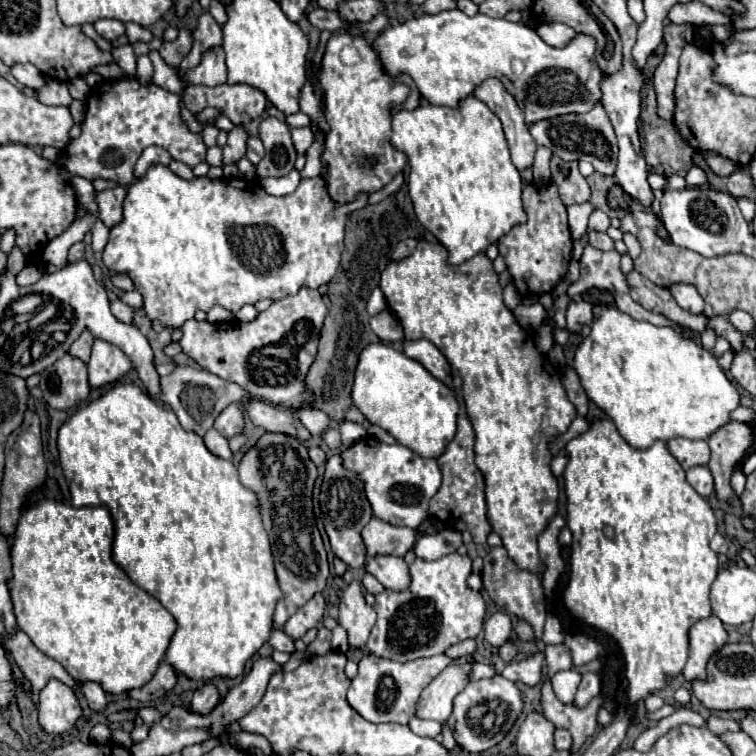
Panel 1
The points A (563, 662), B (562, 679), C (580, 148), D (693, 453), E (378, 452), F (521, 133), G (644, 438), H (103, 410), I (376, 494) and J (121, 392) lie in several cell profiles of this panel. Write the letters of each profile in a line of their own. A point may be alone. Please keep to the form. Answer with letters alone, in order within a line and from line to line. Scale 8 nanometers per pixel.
A
B
C
D
E I
F
G
H J

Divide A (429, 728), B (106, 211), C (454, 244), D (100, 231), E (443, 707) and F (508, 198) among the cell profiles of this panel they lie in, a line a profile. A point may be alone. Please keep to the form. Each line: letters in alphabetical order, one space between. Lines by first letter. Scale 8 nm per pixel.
A
B
C F
D
E

